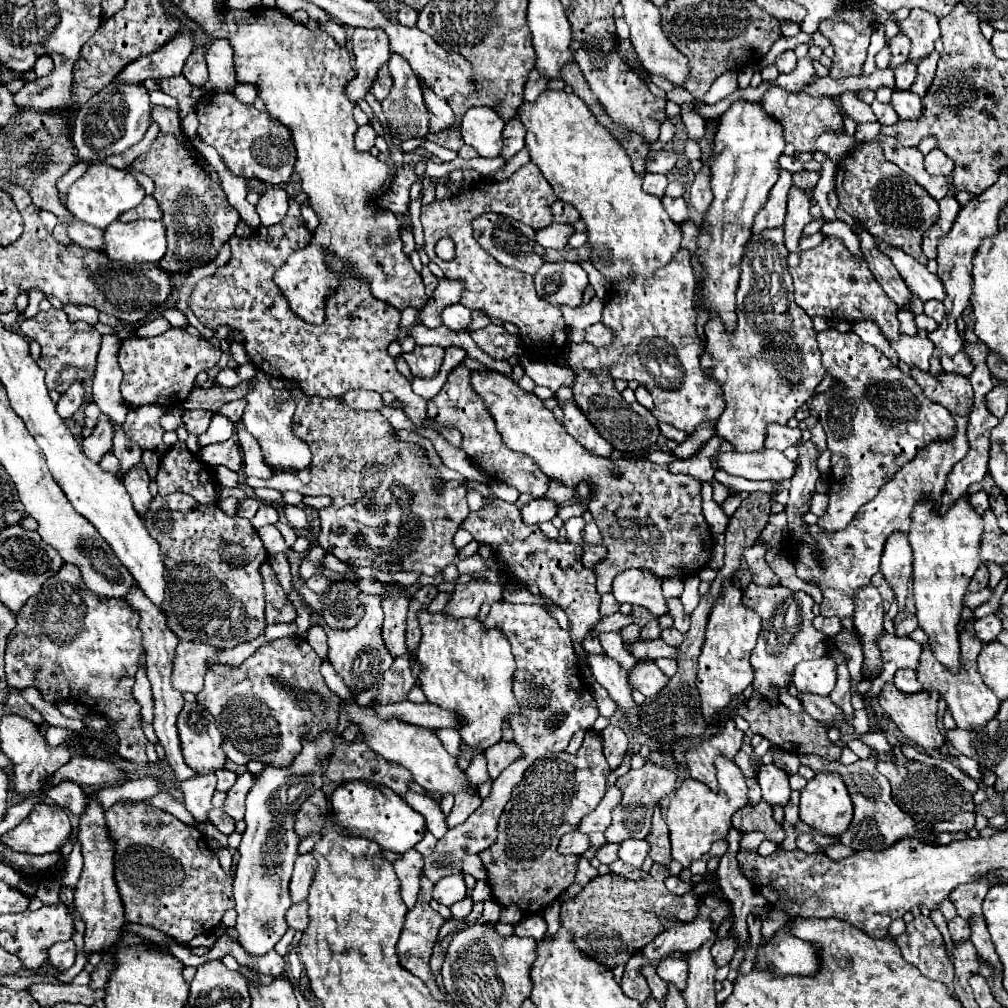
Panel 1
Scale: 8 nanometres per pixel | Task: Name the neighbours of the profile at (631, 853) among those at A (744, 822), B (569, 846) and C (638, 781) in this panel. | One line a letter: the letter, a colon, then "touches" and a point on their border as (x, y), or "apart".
A: apart
B: apart
C: touches (632, 838)

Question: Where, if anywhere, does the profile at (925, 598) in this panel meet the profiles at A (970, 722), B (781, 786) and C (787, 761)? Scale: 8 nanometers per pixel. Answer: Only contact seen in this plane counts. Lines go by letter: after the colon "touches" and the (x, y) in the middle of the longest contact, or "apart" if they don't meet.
A: touches (941, 663)
B: apart
C: apart

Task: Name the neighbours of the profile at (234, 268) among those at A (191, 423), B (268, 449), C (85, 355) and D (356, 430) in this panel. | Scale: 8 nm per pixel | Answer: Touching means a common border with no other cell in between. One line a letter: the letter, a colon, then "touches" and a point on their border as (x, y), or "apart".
A: apart
B: touches (264, 372)
C: apart
D: touches (318, 395)

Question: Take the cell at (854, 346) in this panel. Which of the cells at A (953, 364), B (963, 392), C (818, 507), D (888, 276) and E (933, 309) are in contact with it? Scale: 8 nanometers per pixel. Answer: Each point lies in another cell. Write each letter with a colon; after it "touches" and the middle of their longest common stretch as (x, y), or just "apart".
A: apart
B: touches (927, 397)
C: touches (827, 506)
D: apart
E: apart

